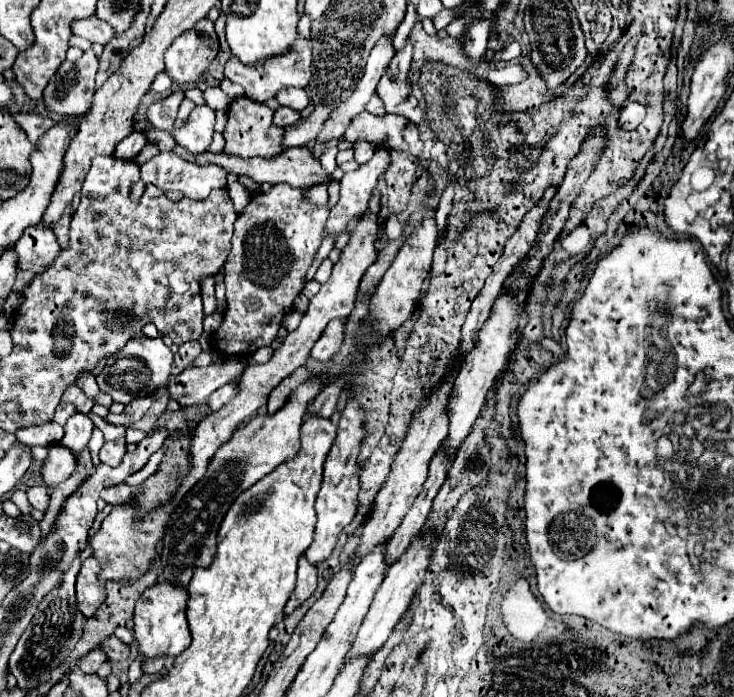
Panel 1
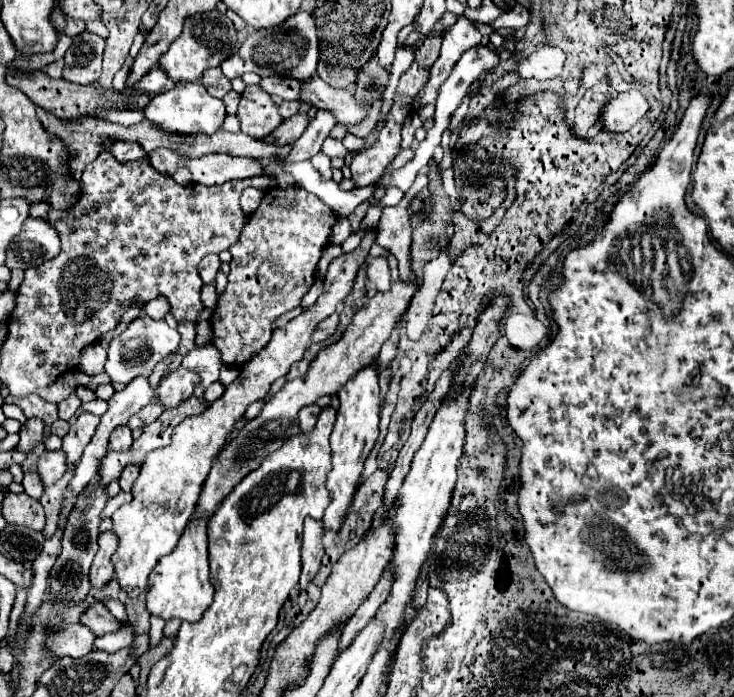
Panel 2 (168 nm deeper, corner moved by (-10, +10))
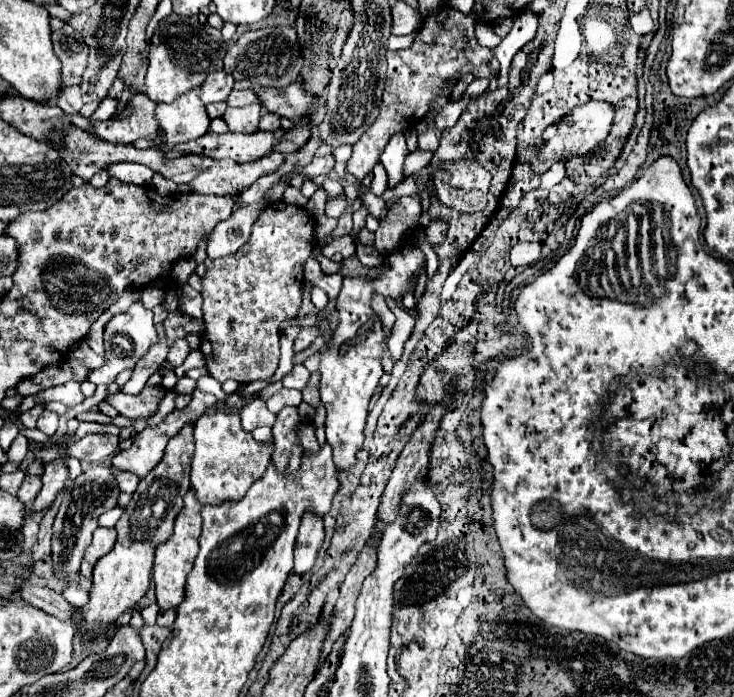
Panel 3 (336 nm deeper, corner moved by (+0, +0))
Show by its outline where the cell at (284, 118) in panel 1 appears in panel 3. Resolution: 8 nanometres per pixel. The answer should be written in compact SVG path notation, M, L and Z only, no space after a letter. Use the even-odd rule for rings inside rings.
M265 112L263 116L261 116L261 130L277 130L279 126L281 126L281 116L279 114L269 114L269 112Z

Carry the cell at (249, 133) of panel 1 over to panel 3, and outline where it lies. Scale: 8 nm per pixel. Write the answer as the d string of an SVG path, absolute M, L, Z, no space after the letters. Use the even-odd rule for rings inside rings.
M251 104L245 108L227 108L223 120L227 122L231 132L239 134L253 134L259 130L259 118L261 118L261 106Z

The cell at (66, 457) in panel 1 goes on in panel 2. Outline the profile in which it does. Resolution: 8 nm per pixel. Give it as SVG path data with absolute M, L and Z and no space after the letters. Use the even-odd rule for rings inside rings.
M61 450L59 452L43 452L37 462L37 472L45 486L55 484L67 472L67 462L63 460L63 452Z

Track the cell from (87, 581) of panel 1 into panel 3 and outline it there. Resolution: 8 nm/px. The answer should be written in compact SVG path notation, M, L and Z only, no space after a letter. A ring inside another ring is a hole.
M97 528L97 530L93 532L93 542L91 542L91 546L87 548L85 558L83 558L83 562L81 562L81 574L83 574L85 578L91 578L91 572L93 572L95 562L97 562L101 556L105 556L105 554L113 548L115 538L117 538L117 534L115 534L113 528Z

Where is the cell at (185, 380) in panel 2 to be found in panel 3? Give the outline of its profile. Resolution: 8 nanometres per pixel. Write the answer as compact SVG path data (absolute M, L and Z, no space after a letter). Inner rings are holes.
M157 384L157 386L145 386L145 390L141 390L139 396L127 396L123 392L117 392L113 396L107 396L107 402L115 406L119 414L131 420L137 418L149 420L159 410L163 398L165 398L165 386Z

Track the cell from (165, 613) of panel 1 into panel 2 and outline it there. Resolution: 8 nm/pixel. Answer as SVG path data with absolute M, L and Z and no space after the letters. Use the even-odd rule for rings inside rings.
M207 516L191 520L177 544L177 548L163 556L155 570L151 572L151 590L147 592L147 608L151 614L161 616L163 620L179 618L195 622L201 618L203 610L213 602L213 584L209 582L209 564L207 564Z

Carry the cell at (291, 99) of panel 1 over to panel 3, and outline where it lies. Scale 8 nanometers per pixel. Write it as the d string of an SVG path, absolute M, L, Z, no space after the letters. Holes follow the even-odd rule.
M233 90L227 98L227 104L229 106L249 106L251 102L259 102L261 104L261 98L257 98L257 92L255 90Z

